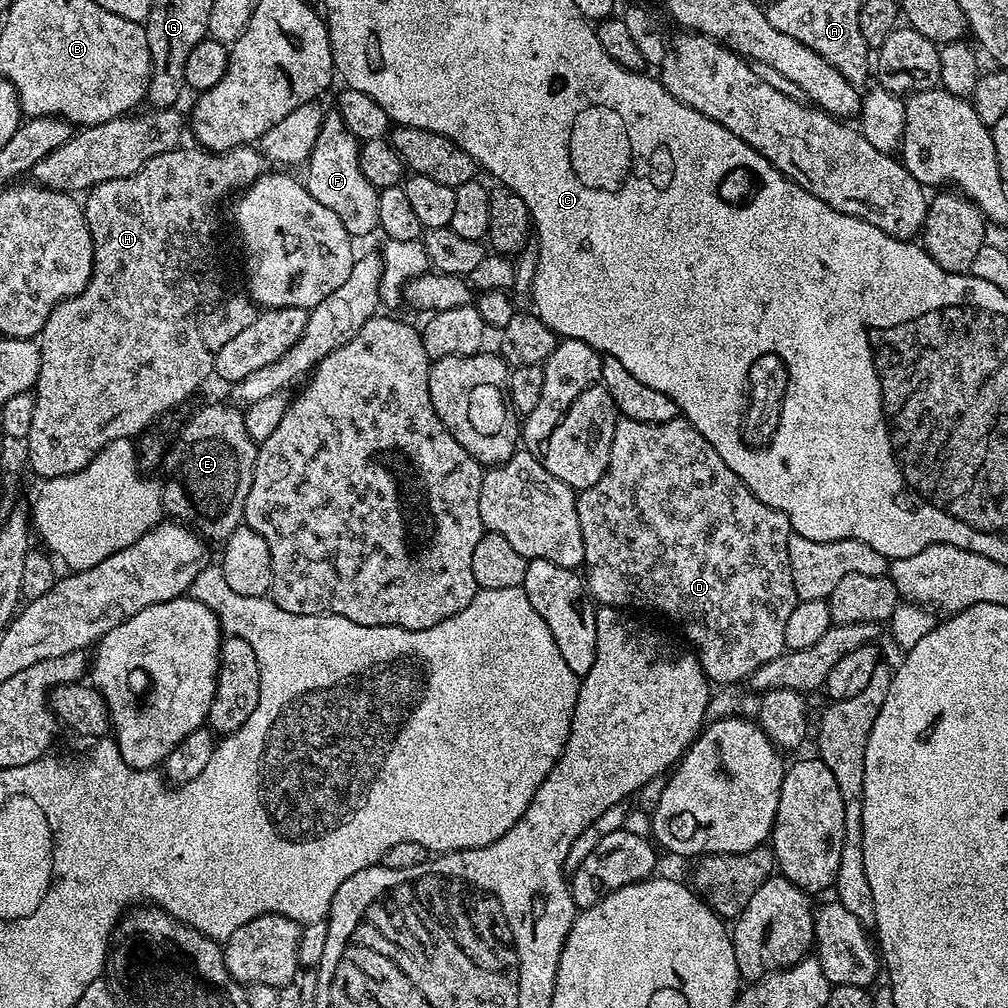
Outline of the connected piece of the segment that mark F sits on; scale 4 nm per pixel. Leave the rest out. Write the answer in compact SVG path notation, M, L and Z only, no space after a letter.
M329 111L322 122L322 131L314 142L314 150L306 162L308 173L302 176L302 183L309 194L331 213L335 213L353 238L368 236L378 228L380 194L374 186L370 186L370 182L366 182L366 176L362 174L360 145L361 141L354 134L350 134L350 130L346 130L346 122L342 122L340 113Z

